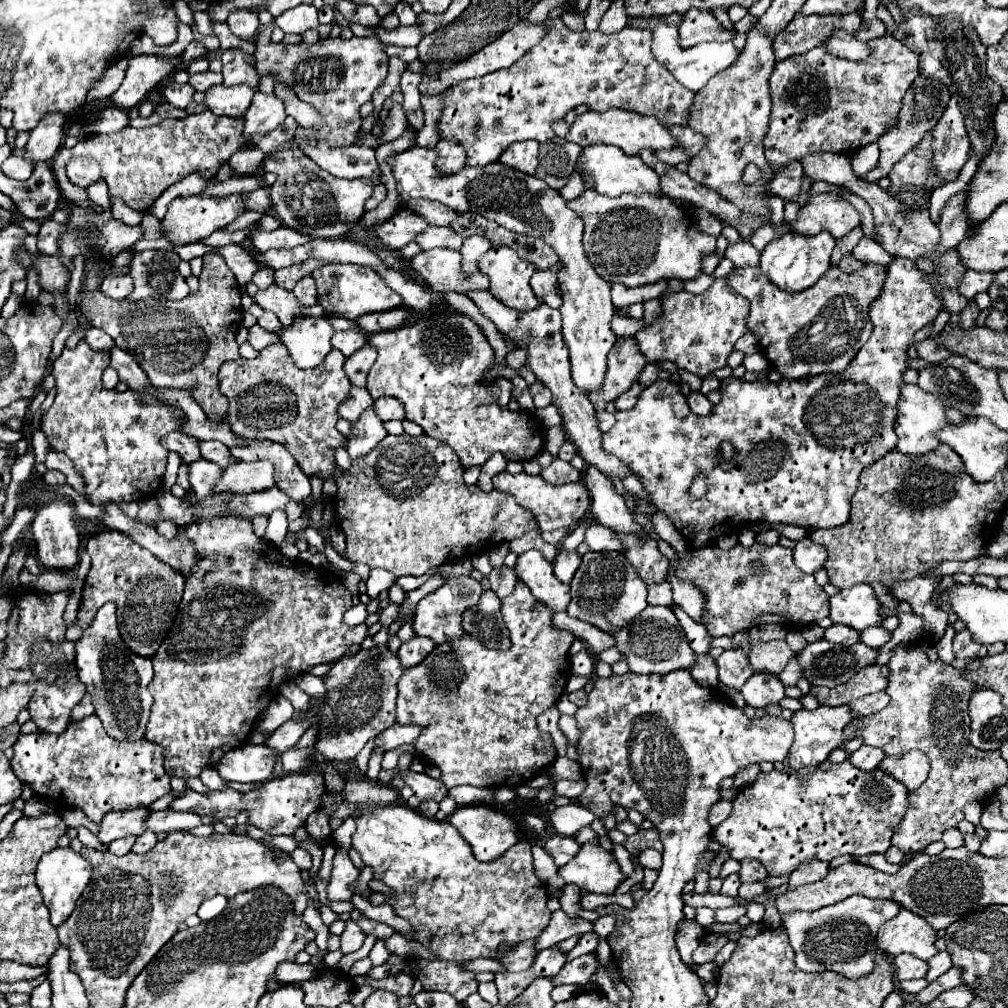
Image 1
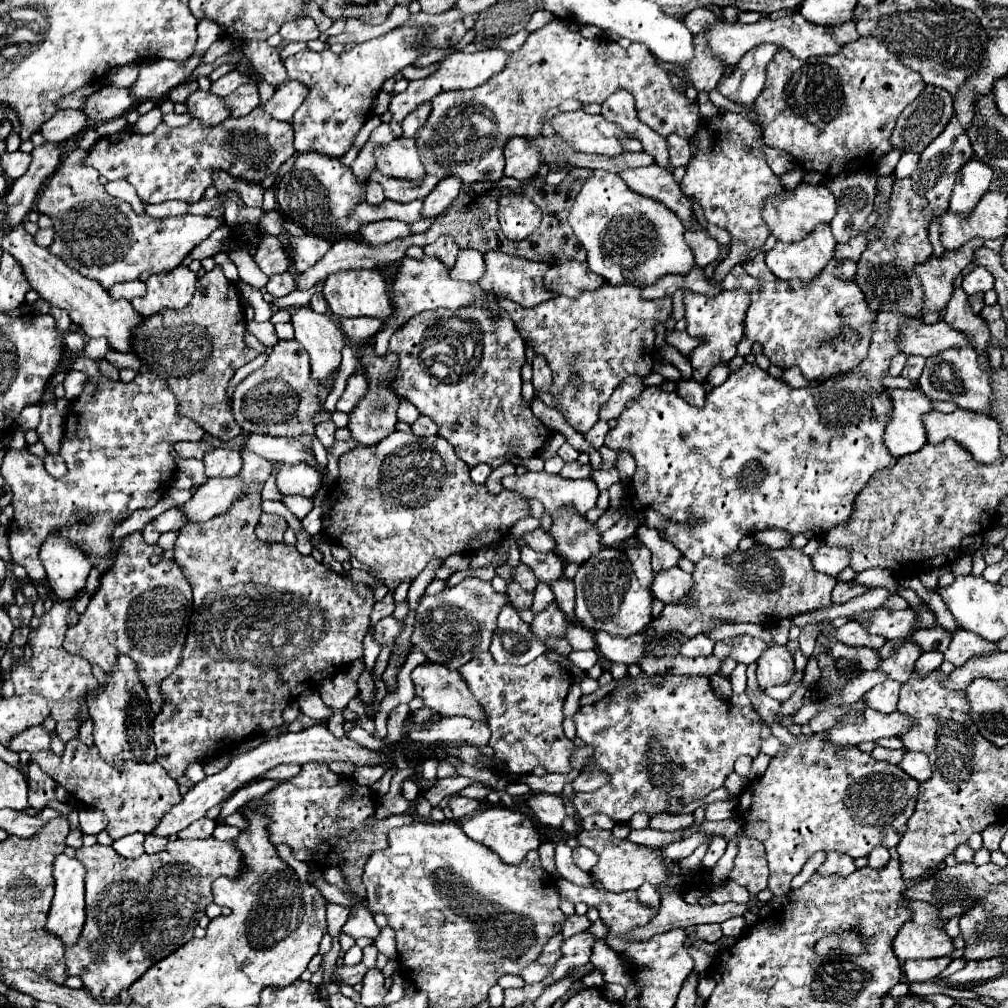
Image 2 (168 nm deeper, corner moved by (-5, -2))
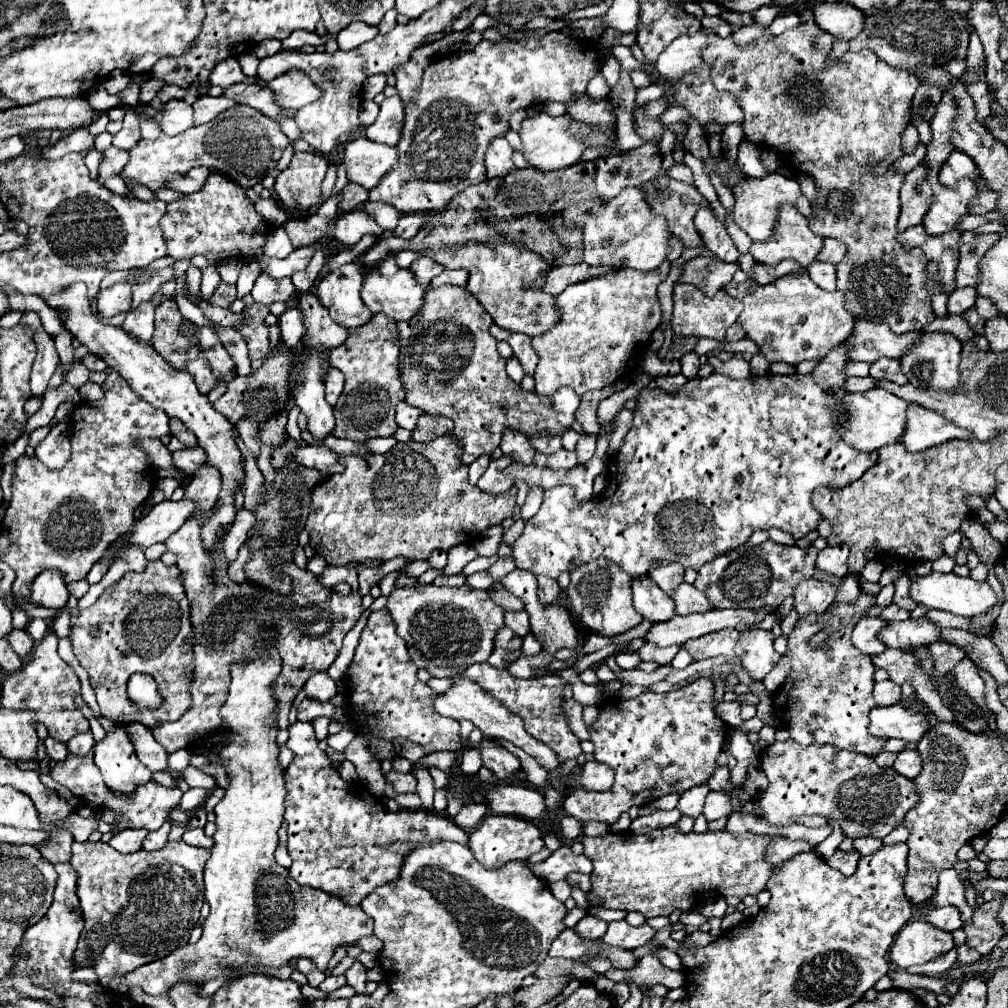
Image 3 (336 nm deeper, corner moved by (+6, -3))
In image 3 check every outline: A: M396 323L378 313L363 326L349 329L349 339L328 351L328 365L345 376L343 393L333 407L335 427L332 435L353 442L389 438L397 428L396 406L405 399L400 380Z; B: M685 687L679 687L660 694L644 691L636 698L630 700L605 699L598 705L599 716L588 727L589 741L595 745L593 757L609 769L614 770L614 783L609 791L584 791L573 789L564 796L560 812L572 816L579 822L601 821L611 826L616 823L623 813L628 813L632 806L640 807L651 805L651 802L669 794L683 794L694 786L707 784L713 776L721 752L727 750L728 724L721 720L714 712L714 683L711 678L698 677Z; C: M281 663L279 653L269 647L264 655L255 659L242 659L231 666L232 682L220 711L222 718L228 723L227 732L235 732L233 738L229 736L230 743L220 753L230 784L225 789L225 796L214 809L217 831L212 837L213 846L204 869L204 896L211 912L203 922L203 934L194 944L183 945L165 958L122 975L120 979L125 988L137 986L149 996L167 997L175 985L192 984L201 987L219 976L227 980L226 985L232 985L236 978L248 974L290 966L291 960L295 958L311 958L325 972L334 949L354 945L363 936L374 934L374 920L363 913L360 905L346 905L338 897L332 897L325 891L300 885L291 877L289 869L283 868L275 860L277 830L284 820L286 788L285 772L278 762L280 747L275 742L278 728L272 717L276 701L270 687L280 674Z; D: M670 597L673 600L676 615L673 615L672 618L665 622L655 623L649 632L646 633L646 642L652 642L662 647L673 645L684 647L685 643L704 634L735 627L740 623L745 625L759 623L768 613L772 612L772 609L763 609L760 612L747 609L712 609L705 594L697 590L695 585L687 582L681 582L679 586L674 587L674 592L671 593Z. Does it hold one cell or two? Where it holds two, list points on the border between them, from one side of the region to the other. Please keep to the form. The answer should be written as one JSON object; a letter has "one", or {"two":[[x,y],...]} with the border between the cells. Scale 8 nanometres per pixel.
{"A":"one","B":"one","C":"one","D":{"two":[[711,609],[703,612],[676,615]]}}

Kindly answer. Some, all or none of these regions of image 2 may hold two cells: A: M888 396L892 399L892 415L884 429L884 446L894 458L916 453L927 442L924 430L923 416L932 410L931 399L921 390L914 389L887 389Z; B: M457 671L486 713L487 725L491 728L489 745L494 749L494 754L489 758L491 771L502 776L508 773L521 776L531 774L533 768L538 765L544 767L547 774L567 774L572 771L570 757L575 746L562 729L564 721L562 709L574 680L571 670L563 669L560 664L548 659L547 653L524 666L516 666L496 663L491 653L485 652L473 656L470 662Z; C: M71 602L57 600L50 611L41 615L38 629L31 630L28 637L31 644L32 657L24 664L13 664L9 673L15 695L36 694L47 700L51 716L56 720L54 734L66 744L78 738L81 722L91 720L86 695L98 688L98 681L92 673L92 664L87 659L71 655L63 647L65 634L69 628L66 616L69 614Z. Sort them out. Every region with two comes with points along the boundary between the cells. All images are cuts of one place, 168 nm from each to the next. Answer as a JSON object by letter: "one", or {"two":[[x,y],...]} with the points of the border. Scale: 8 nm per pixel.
{"A":"one","B":"one","C":"one"}

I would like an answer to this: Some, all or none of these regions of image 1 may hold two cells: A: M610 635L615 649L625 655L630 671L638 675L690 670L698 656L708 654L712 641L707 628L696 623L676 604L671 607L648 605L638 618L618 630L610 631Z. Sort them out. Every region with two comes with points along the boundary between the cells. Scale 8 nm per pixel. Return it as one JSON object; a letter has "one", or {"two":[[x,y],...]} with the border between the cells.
{"A":{"two":[[670,607],[684,632],[690,648],[697,656]]}}

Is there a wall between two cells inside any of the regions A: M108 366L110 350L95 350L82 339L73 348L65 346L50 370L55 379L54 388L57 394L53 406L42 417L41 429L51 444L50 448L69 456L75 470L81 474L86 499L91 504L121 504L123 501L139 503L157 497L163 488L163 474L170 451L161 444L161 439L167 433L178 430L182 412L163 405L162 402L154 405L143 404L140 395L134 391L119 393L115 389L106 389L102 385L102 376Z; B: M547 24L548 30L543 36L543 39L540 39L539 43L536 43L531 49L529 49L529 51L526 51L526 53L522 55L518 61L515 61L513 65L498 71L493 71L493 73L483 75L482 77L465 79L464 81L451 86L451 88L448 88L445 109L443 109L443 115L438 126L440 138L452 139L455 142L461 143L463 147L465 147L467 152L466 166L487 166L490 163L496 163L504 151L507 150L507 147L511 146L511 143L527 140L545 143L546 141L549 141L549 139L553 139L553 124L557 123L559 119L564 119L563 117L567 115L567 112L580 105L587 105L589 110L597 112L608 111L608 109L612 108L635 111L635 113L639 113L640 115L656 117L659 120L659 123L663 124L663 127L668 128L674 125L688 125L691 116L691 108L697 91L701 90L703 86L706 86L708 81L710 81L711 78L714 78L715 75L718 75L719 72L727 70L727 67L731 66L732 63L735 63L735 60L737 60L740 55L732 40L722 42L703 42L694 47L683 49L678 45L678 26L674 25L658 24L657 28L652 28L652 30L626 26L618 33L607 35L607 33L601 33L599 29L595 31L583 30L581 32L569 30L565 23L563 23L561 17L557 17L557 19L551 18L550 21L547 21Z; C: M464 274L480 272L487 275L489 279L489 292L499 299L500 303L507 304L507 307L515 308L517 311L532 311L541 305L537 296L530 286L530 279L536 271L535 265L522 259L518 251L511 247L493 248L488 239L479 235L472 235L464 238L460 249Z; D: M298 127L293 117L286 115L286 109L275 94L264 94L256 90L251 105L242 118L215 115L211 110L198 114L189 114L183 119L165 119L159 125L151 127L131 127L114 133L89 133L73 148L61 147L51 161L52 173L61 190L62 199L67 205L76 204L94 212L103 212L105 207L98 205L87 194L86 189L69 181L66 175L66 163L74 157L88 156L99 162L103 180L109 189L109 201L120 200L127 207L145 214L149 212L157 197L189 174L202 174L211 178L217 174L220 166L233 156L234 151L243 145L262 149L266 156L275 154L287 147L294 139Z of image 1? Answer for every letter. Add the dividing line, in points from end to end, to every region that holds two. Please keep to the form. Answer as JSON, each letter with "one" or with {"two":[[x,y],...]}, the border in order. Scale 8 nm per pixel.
{"A":"one","B":{"two":[[652,30],[651,49],[654,56],[680,83],[695,93]]},"C":{"two":[[492,248],[478,261],[479,271]]},"D":{"two":[[287,115],[279,126],[264,134],[254,134],[249,139],[241,133],[242,117]]}}

